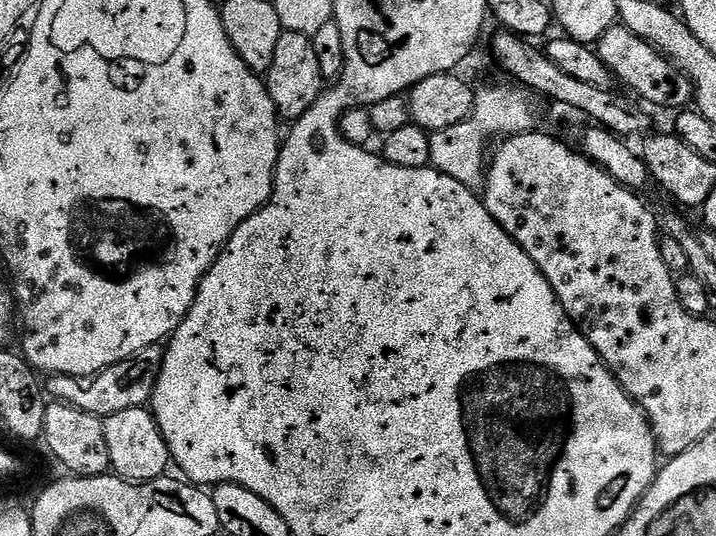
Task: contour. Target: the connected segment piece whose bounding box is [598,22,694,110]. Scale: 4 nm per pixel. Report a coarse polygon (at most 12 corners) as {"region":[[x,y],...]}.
{"region":[[617,22],[602,62],[645,105],[684,110],[690,77]]}

